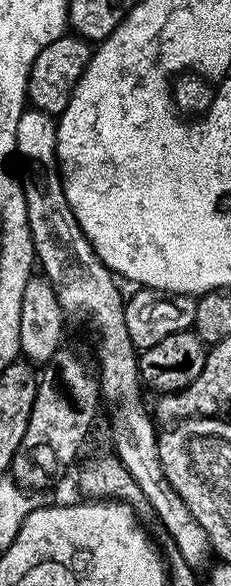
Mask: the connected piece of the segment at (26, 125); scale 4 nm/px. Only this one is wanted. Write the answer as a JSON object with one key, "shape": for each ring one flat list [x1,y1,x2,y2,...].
{"shape":[[28,106,25,107,22,118,18,118,18,138,16,139,16,159,20,178,24,182,26,190,26,218,30,218,30,235,34,237,34,250,38,261,39,271,44,279,49,280,52,289,56,292,58,302,62,310,69,317,77,316,80,320,88,320,90,327,96,331,96,364,98,379,100,381,100,395,105,401,108,400,116,409,112,412,112,444,114,455,130,470,130,478,138,482,138,490,146,498,151,515,160,519,160,524,165,528,167,539,173,540,178,546,178,552,191,568,202,570,209,558,212,558,212,543,209,535,202,526,198,526,198,518,190,514,186,502,178,498,174,486,166,478,166,472,162,470,162,462,158,454,158,428,153,417,144,409,140,401,140,362,138,350,130,342,130,334,126,330,126,314,124,305,126,303,125,293,120,293,117,277,102,263,98,254,90,246,82,226,78,226,78,218,74,218,74,210,66,198,64,180,60,177,60,160,56,156,58,146,58,130,56,129,57,117,46,114,42,110]]}

